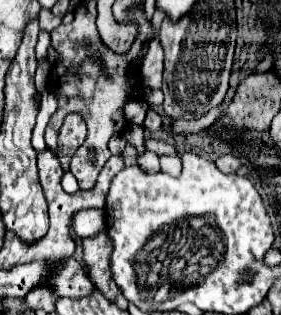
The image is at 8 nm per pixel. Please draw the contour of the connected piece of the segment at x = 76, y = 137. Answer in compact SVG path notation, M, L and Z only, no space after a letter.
M69 114L59 130L59 146L57 146L57 158L63 172L69 170L69 160L75 154L75 150L83 144L85 136L87 136L87 128L83 118L77 114Z

